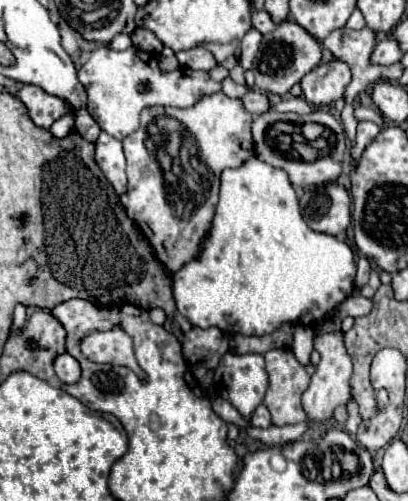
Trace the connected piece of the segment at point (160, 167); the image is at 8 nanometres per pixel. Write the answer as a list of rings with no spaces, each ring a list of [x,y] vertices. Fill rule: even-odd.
[[[217,92],[201,98],[193,108],[155,106],[143,110],[139,130],[123,140],[123,150],[127,150],[125,158],[127,158],[129,190],[121,196],[121,204],[127,216],[149,240],[157,258],[167,266],[169,272],[177,272],[185,262],[193,260],[199,254],[201,242],[211,226],[211,218],[219,198],[221,172],[225,168],[237,168],[255,156],[251,138],[251,120],[253,116],[243,110],[241,100]]]

